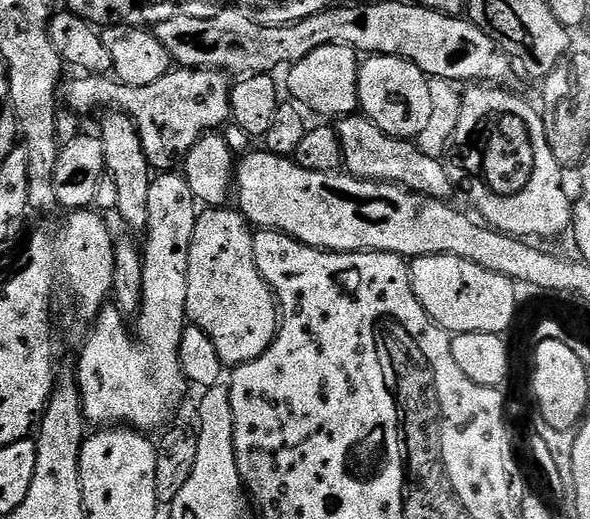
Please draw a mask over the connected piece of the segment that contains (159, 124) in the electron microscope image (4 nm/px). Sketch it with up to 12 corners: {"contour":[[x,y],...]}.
{"contour":[[174,68],[156,84],[74,76],[79,116],[127,114],[151,167],[170,172],[231,121],[231,79]]}

